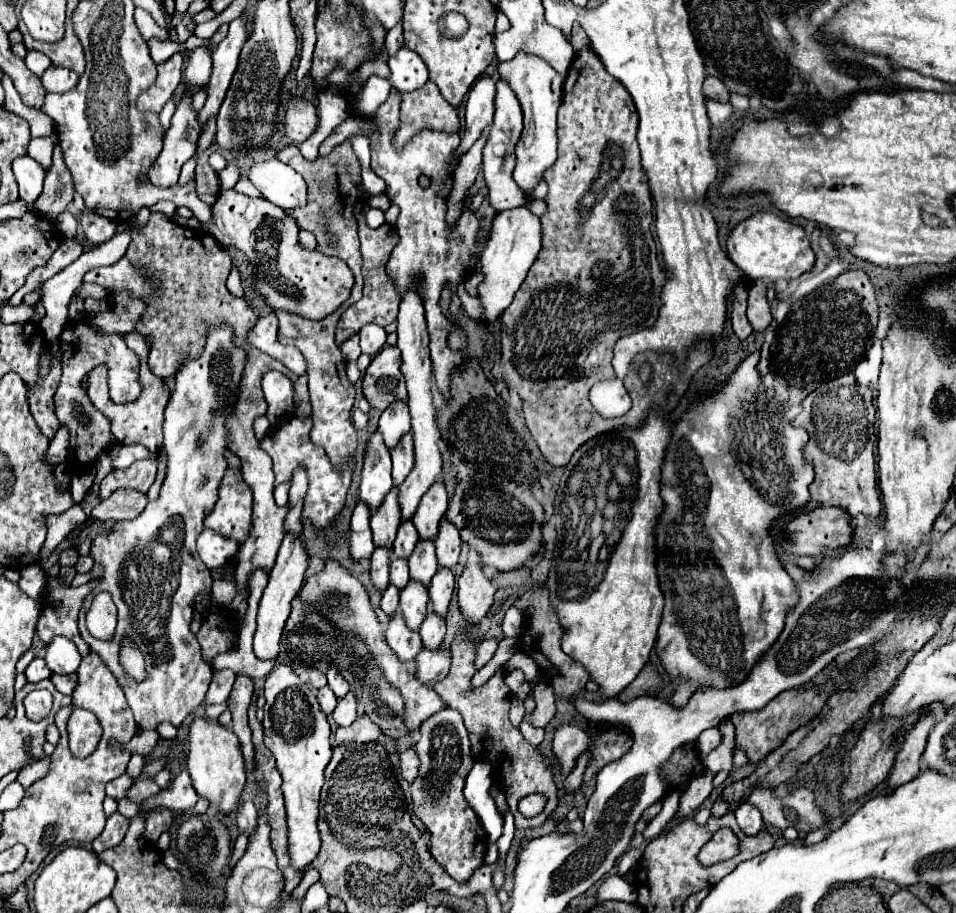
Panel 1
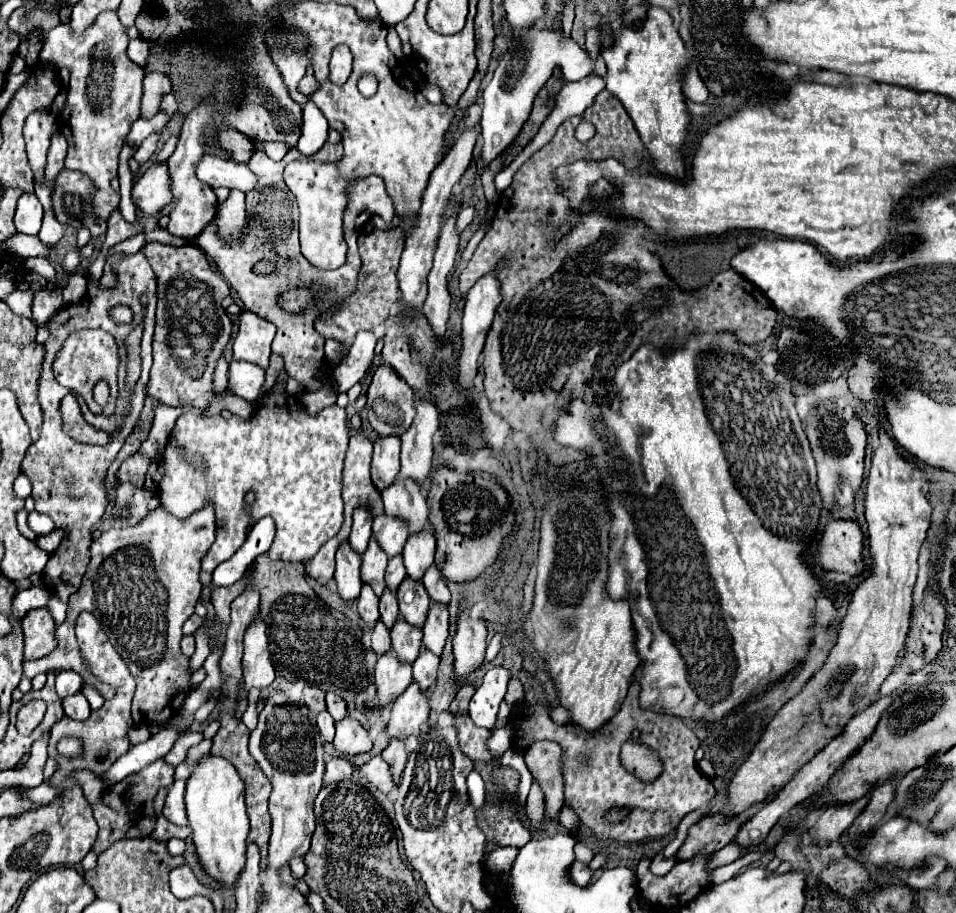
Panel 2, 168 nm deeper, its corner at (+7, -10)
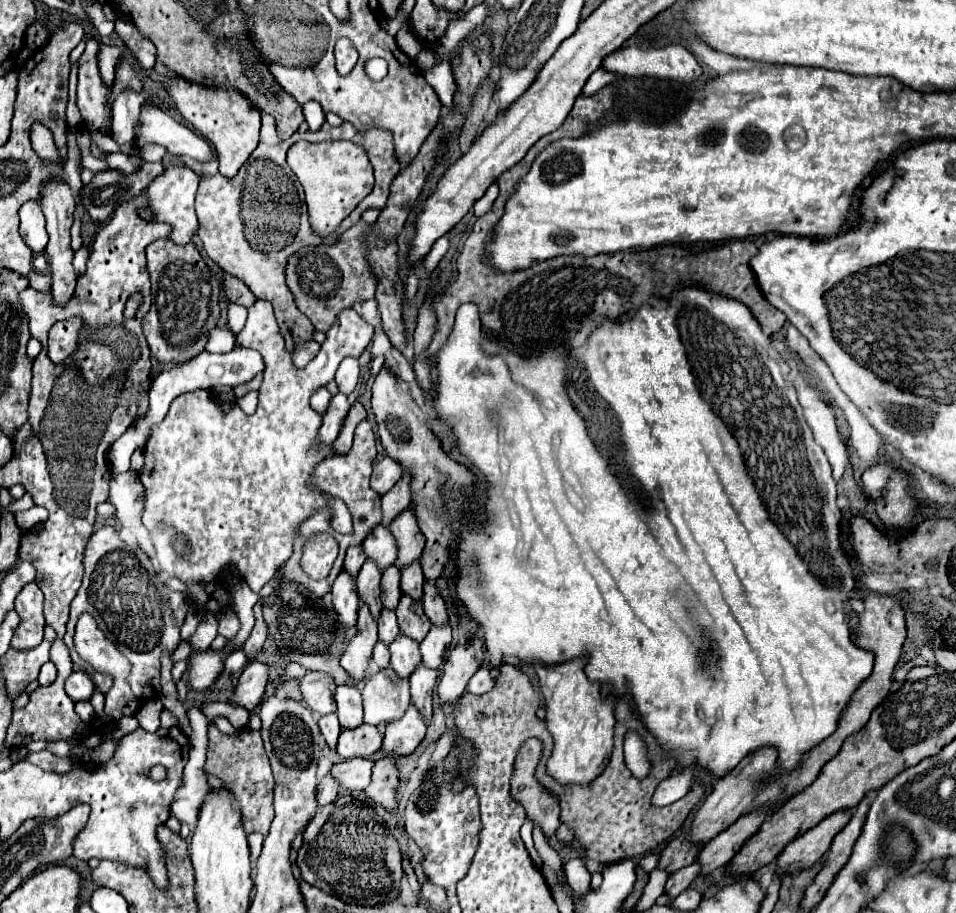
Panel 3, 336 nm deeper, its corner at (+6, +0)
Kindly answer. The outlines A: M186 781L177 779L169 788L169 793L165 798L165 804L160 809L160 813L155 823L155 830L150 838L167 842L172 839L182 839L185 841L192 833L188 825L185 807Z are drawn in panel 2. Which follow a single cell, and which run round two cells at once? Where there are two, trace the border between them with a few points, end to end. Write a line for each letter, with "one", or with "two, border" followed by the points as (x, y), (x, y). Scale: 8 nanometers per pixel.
A: two, border (160, 813), (176, 825), (187, 826)

